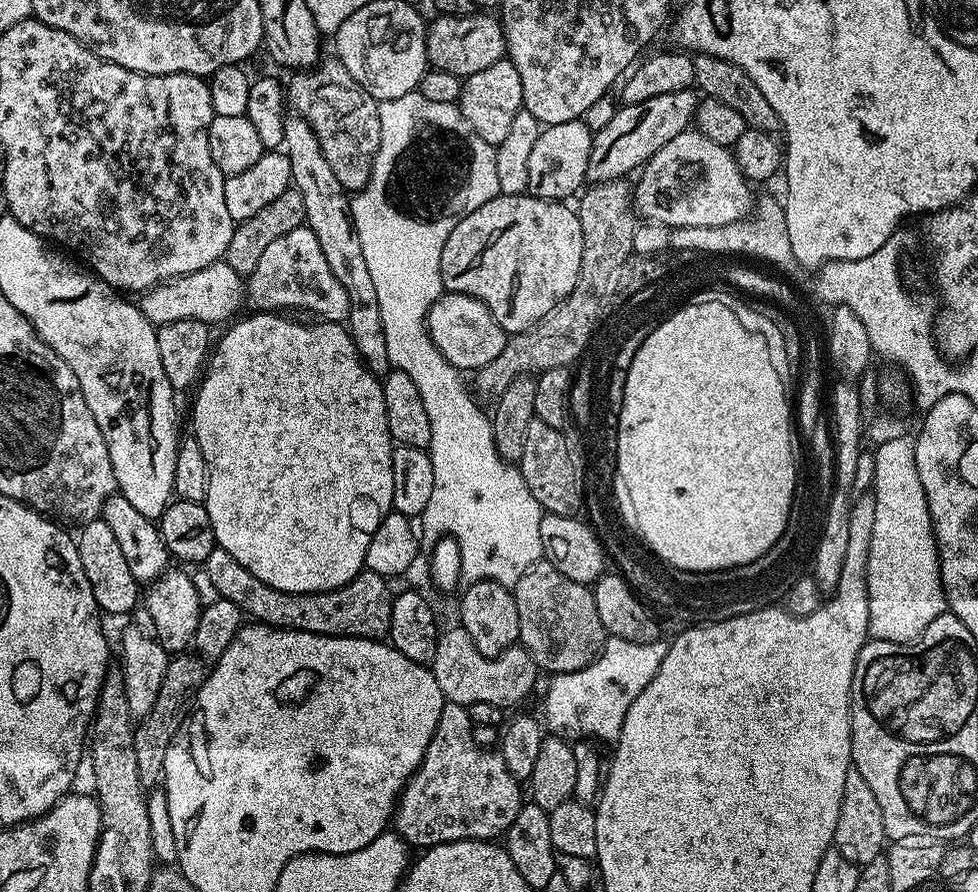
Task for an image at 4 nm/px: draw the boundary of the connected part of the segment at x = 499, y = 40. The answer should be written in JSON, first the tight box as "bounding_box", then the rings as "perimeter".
{"bounding_box":[426,10,505,78],"perimeter":[[[478,10],[472,16],[437,15],[435,19],[428,24],[426,38],[426,54],[431,67],[463,78],[505,59],[504,27],[495,15],[483,16],[483,11]]]}

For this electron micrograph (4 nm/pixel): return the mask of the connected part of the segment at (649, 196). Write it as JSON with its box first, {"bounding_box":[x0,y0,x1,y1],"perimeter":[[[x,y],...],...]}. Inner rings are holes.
{"bounding_box":[634,130,754,229],"perimeter":[[[695,130],[666,142],[666,146],[639,169],[639,176],[640,181],[634,184],[635,211],[645,221],[667,224],[669,229],[724,226],[745,219],[754,204],[749,181],[738,170],[735,155]]]}

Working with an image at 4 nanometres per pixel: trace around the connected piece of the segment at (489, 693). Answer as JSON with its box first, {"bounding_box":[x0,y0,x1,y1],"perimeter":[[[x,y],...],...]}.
{"bounding_box":[430,626,538,710],"perimeter":[[[453,626],[449,632],[439,633],[430,667],[445,701],[465,706],[486,702],[505,710],[511,709],[511,704],[526,699],[538,677],[534,658],[530,658],[522,646],[507,648],[500,656],[478,654],[478,646],[470,642],[470,634],[466,634],[466,630],[459,626]]]}

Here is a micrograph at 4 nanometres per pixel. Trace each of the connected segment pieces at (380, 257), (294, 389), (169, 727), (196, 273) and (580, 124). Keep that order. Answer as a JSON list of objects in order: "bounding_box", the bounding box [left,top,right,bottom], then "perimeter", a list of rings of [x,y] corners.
[{"bounding_box":[351,90,544,586],"perimeter":[[[419,90],[404,94],[399,98],[379,101],[378,106],[381,123],[380,149],[372,163],[372,173],[368,179],[368,185],[351,197],[352,221],[354,222],[354,230],[358,234],[358,242],[362,242],[366,270],[370,270],[370,278],[374,281],[374,290],[378,293],[378,310],[382,310],[382,327],[386,336],[389,362],[395,371],[405,372],[410,374],[410,378],[414,378],[414,386],[418,386],[418,394],[422,394],[422,406],[426,406],[426,418],[430,418],[430,442],[426,451],[430,462],[434,462],[434,494],[430,494],[430,502],[426,502],[424,515],[418,520],[419,527],[422,529],[422,540],[425,545],[432,546],[437,540],[451,537],[461,551],[460,575],[465,581],[497,580],[500,584],[515,586],[522,578],[522,574],[526,574],[526,570],[530,570],[532,564],[538,563],[544,554],[540,537],[541,506],[534,498],[534,494],[530,494],[530,486],[526,486],[519,467],[515,463],[501,460],[498,450],[494,446],[489,413],[487,411],[484,413],[472,401],[471,394],[464,389],[464,380],[460,377],[463,376],[461,369],[446,362],[446,358],[436,349],[428,333],[430,306],[434,306],[434,302],[445,293],[440,267],[442,266],[442,246],[446,246],[446,238],[450,238],[454,226],[458,226],[458,222],[462,222],[462,218],[466,218],[466,214],[474,214],[474,210],[478,210],[478,206],[486,206],[486,202],[490,202],[495,196],[500,195],[498,170],[496,169],[496,149],[482,138],[478,138],[478,134],[474,134],[470,122],[466,122],[466,118],[462,118],[456,104],[430,102],[430,98],[422,98]]]},{"bounding_box":[190,312,394,592],"perimeter":[[[256,312],[248,315],[252,316],[246,317],[245,320],[237,319],[231,325],[233,328],[217,344],[215,341],[214,347],[210,352],[210,359],[206,365],[206,375],[199,381],[198,387],[195,389],[195,392],[197,391],[196,401],[192,404],[192,428],[190,428],[190,432],[191,435],[195,436],[198,446],[202,446],[202,458],[206,458],[206,466],[208,467],[208,489],[206,490],[206,498],[203,505],[210,514],[210,526],[214,526],[214,538],[217,545],[222,550],[226,550],[226,554],[234,554],[234,558],[238,562],[242,562],[242,566],[246,566],[246,570],[250,570],[250,574],[254,574],[254,578],[259,578],[261,582],[266,582],[266,586],[274,586],[274,590],[286,590],[287,592],[329,592],[330,590],[338,590],[342,586],[346,586],[346,582],[350,582],[358,573],[365,571],[366,546],[370,546],[370,538],[374,538],[374,530],[378,530],[382,518],[386,518],[388,513],[393,511],[394,470],[392,469],[392,450],[394,441],[386,422],[384,386],[375,375],[372,375],[364,367],[363,361],[360,360],[360,356],[356,353],[354,342],[351,341],[351,335],[343,323],[312,322],[316,324],[304,325],[299,324],[296,320],[287,320],[284,317],[287,315],[277,314],[276,312]]]},{"bounding_box":[132,654,205,786],"perimeter":[[[176,654],[169,659],[166,674],[162,678],[162,687],[158,690],[158,698],[150,714],[139,717],[132,734],[134,758],[138,758],[138,774],[145,786],[152,786],[155,780],[157,783],[163,777],[166,750],[170,750],[170,742],[187,721],[198,690],[204,685],[205,675],[205,661],[195,654]]]},{"bounding_box":[138,259,245,326],"perimeter":[[[222,259],[216,260],[210,266],[202,266],[202,270],[194,270],[190,274],[177,276],[175,280],[166,280],[148,289],[139,297],[138,306],[146,314],[146,318],[157,326],[183,320],[201,320],[203,324],[215,326],[223,320],[231,321],[245,300],[245,277],[237,274],[234,266]]]},{"bounding_box":[528,119,593,202],"perimeter":[[[583,119],[547,125],[541,131],[538,142],[534,142],[534,151],[530,154],[528,192],[543,200],[561,202],[567,201],[567,196],[575,197],[585,187],[588,179],[593,135],[593,129]]]}]

